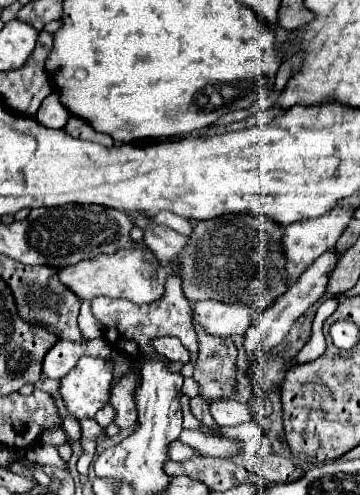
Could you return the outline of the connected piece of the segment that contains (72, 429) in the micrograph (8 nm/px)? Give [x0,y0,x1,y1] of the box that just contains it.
[62,415,80,441]

